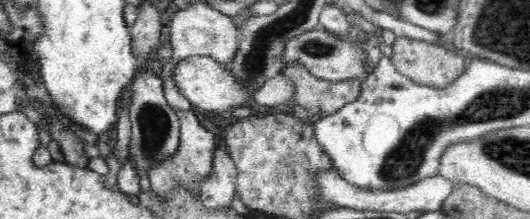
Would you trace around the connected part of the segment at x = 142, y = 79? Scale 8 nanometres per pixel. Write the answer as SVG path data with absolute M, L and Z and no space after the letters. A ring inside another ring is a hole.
M137 68L133 79L129 84L131 100L129 116L131 121L131 136L128 144L128 159L119 170L116 177L115 188L125 195L138 194L139 174L149 172L157 168L165 158L173 156L179 148L180 124L179 117L173 113L173 107L169 106L164 94L164 84L155 73Z

